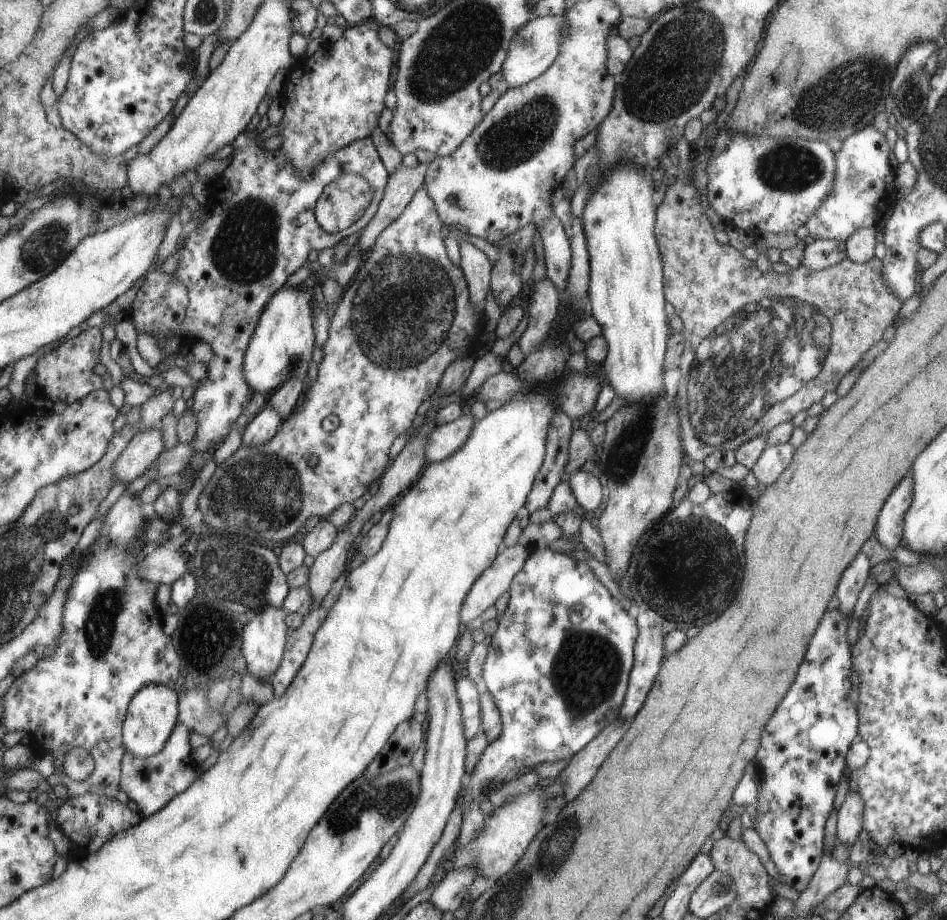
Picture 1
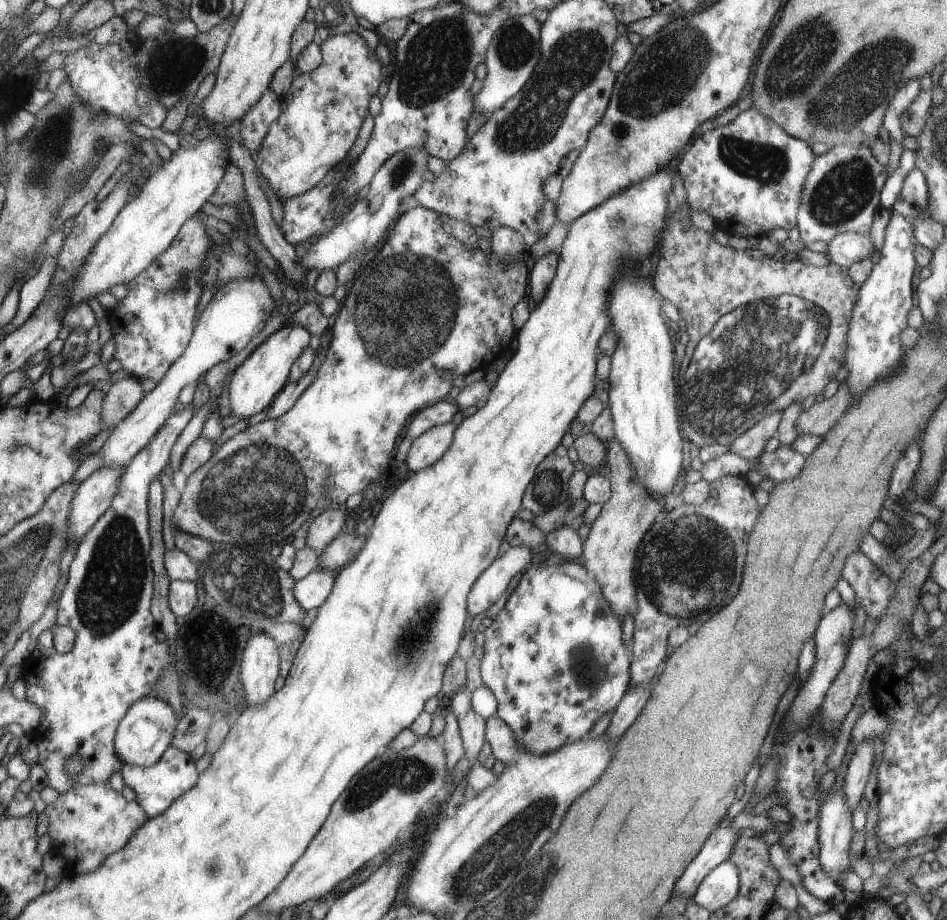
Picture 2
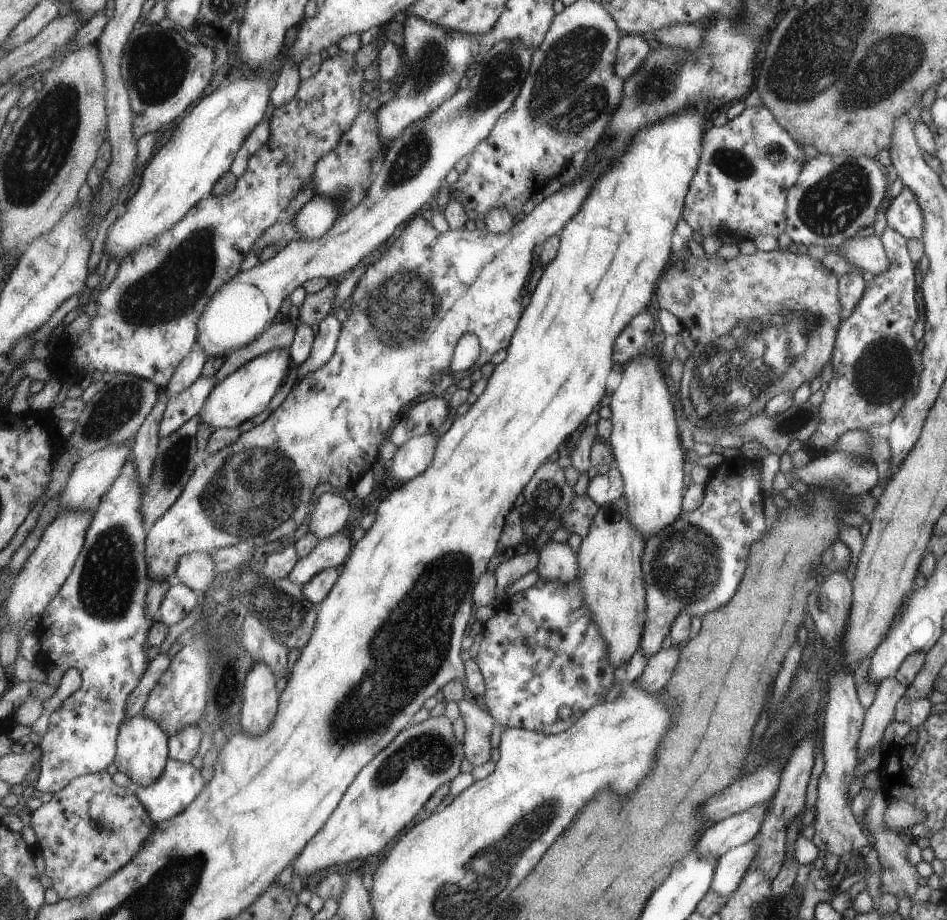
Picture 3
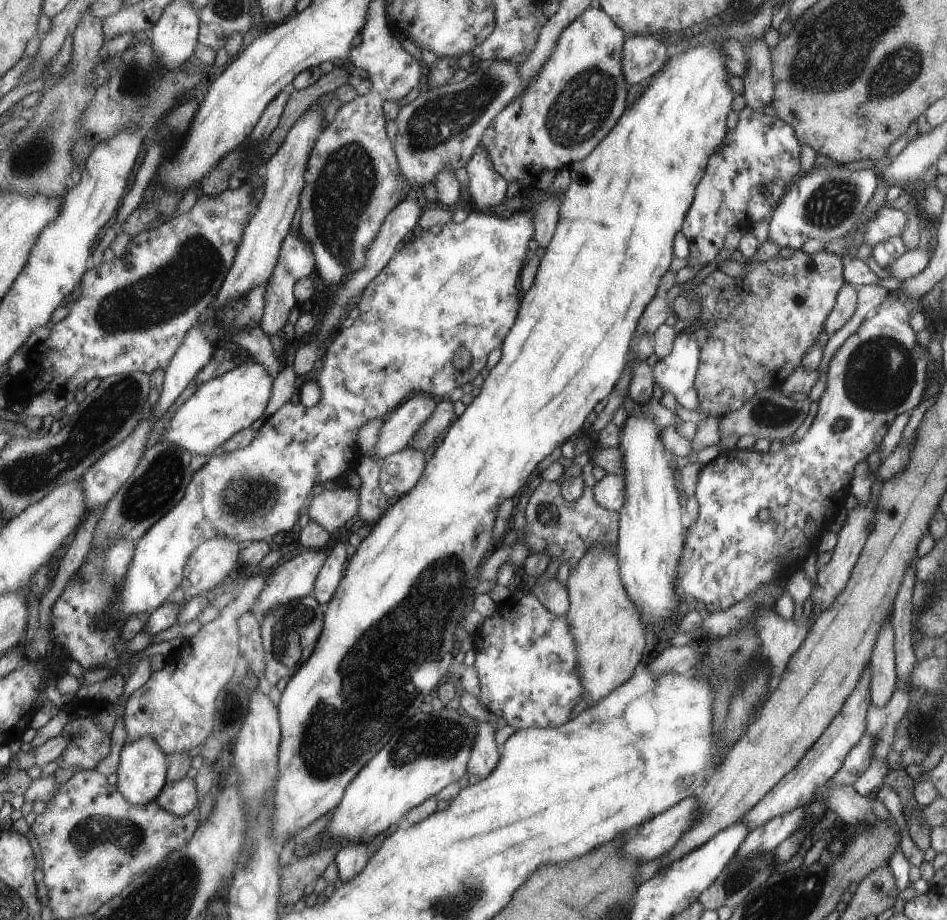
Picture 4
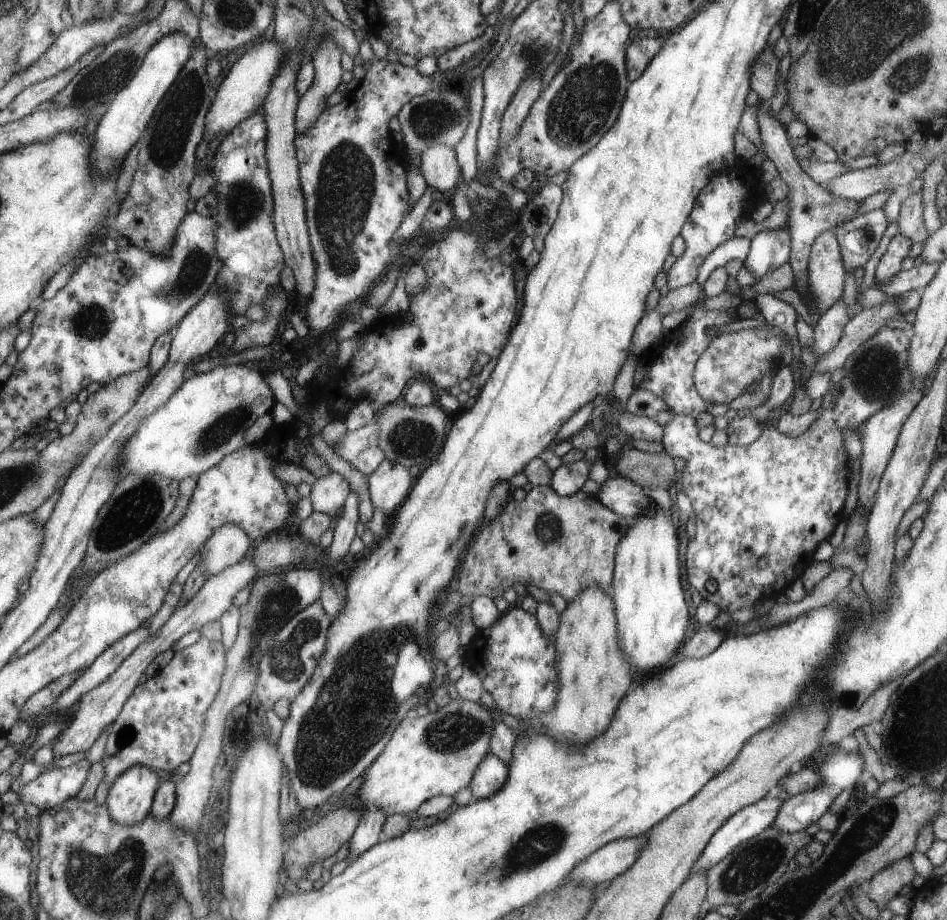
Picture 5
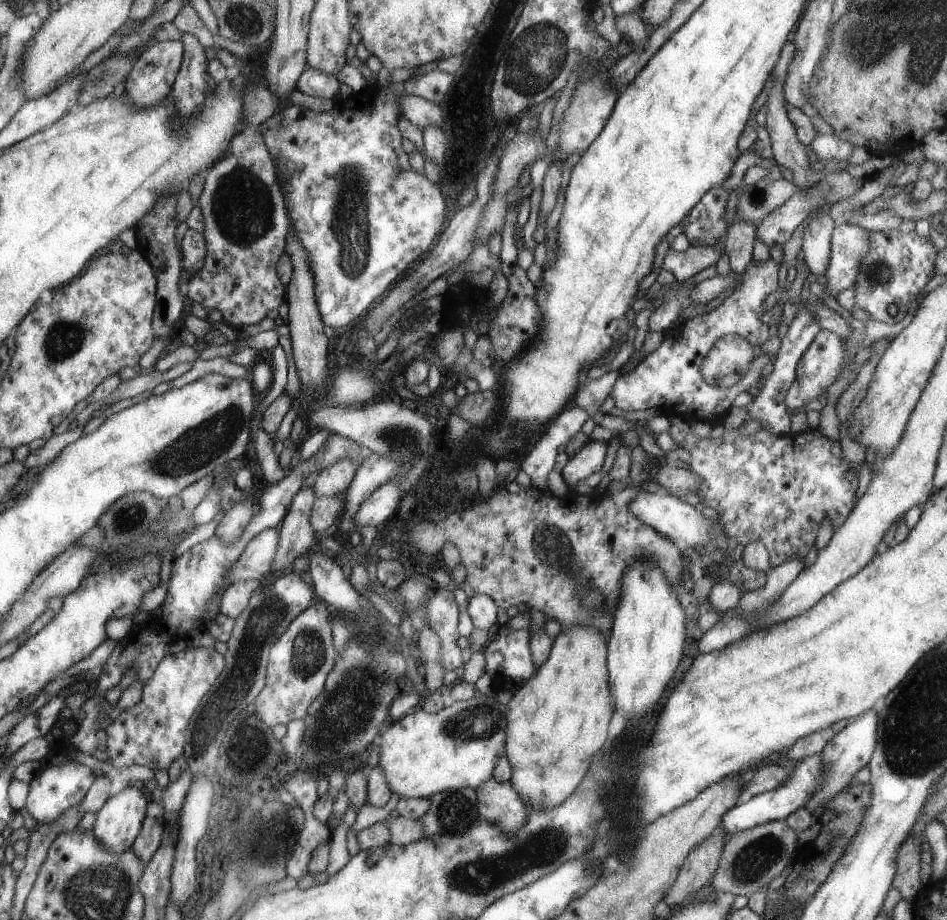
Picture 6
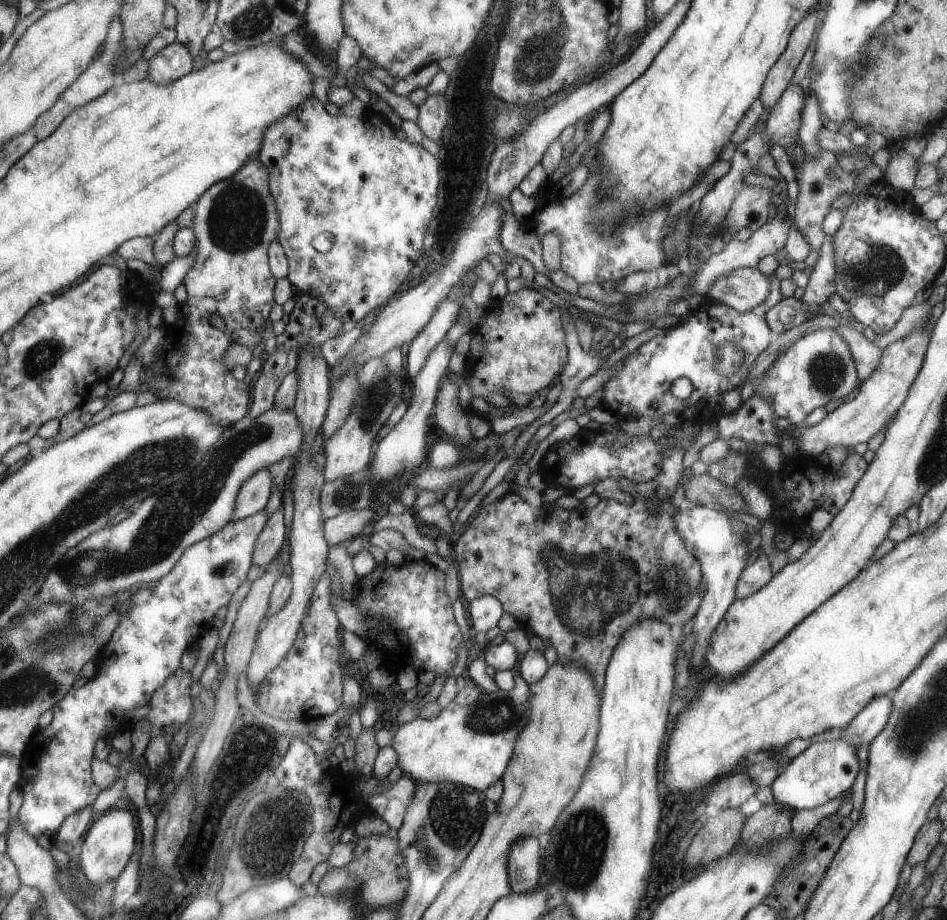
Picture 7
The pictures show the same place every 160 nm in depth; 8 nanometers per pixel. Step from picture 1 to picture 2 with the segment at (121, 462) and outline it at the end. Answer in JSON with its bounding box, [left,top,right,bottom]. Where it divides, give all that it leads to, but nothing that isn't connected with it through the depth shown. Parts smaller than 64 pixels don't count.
[68,466,128,544]

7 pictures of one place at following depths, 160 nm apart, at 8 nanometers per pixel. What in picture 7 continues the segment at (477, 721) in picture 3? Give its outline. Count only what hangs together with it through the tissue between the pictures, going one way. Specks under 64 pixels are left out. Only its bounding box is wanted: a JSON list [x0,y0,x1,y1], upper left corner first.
[506,837,542,893]

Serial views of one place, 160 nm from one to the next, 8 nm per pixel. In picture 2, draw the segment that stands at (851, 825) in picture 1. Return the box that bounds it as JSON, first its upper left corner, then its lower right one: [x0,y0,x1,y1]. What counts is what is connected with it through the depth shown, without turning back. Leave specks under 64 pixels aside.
[842,738,872,813]

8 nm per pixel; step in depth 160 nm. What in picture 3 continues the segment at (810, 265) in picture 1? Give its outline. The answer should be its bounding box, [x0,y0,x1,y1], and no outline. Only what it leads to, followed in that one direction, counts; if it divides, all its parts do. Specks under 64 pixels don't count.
[838,232,888,275]

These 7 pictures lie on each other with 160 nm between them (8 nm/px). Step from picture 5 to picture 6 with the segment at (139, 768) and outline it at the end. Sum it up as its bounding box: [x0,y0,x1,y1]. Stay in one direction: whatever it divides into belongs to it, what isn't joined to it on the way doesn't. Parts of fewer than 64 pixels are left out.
[93,783,150,854]

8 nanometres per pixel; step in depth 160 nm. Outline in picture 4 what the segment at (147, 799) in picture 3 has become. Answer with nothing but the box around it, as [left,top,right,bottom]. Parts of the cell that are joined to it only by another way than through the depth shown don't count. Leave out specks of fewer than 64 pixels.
[156,776,200,817]

